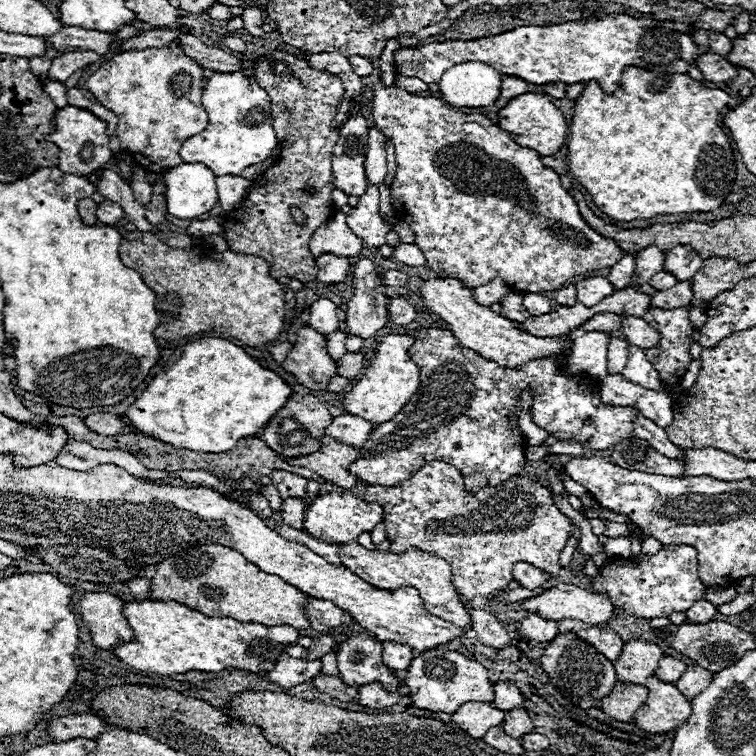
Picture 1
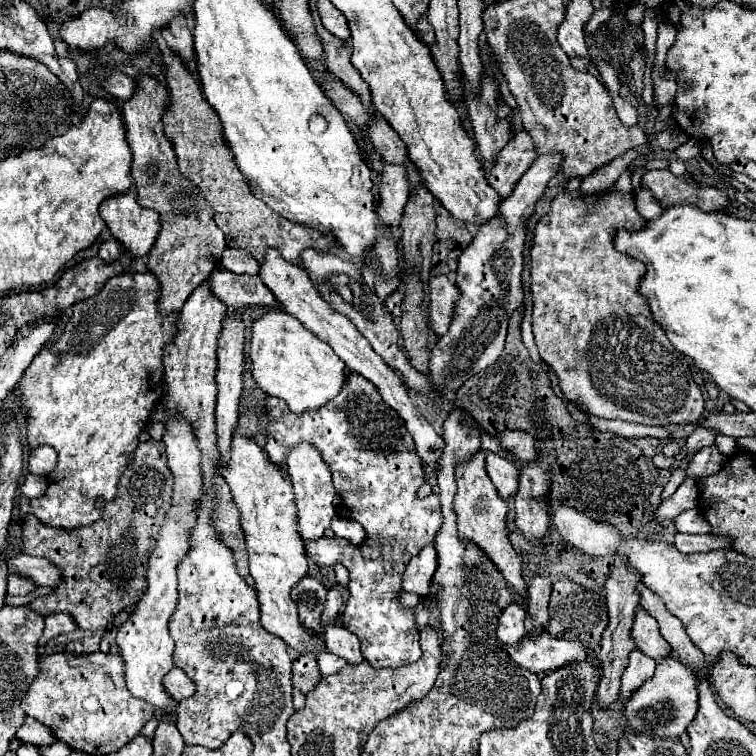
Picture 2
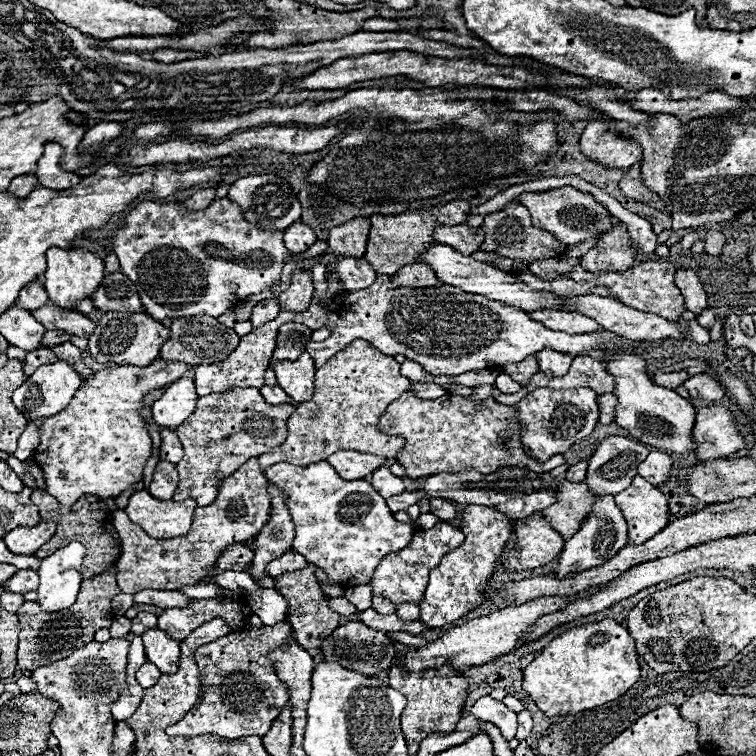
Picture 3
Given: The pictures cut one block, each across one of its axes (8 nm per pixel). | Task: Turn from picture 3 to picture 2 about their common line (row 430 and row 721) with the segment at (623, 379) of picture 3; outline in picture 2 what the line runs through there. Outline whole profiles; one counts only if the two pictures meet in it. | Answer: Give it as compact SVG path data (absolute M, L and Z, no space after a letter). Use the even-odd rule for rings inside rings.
M676 656L662 658L656 666L656 674L652 680L648 680L638 692L632 694L634 698L626 700L626 720L632 730L636 732L648 732L652 736L660 738L678 738L686 732L688 724L694 720L698 710L698 678L694 672L682 664Z

